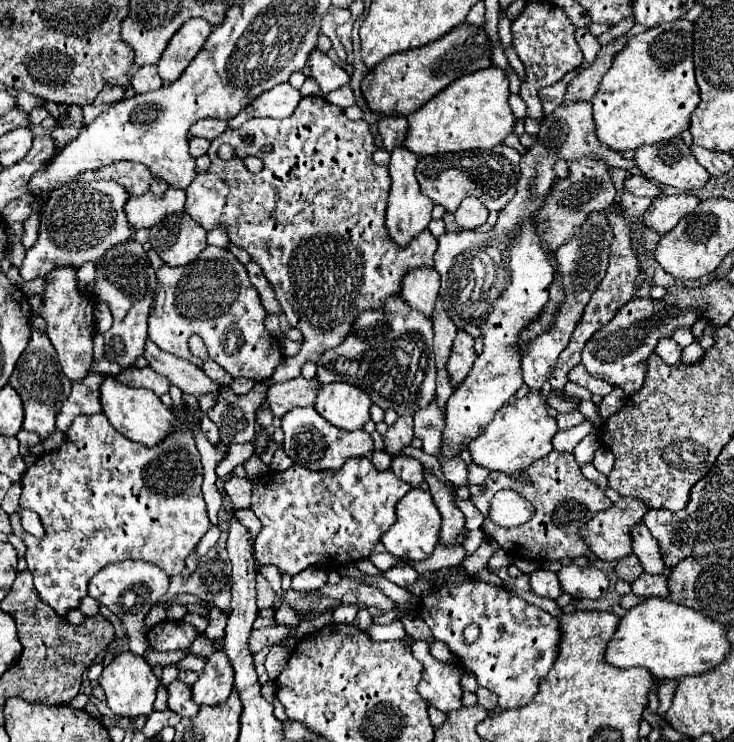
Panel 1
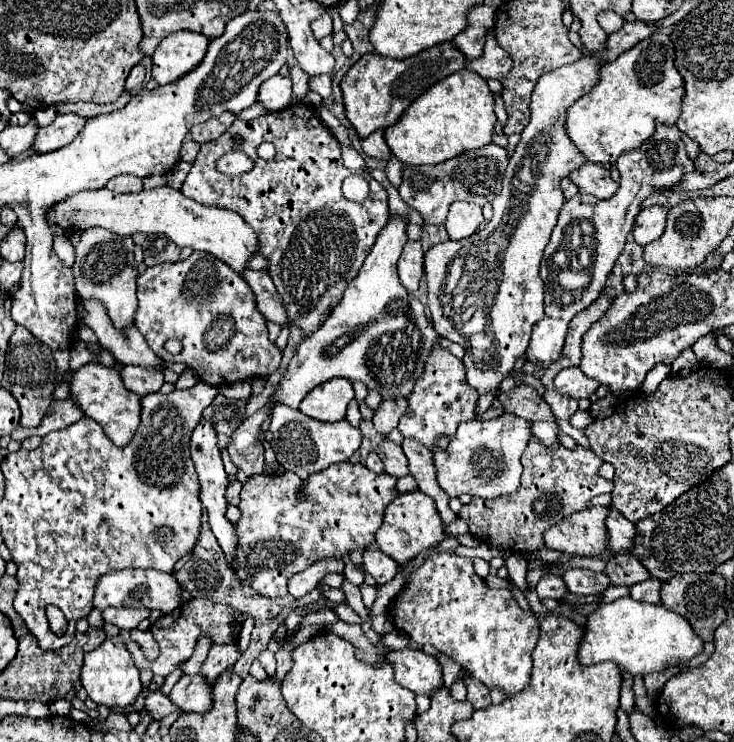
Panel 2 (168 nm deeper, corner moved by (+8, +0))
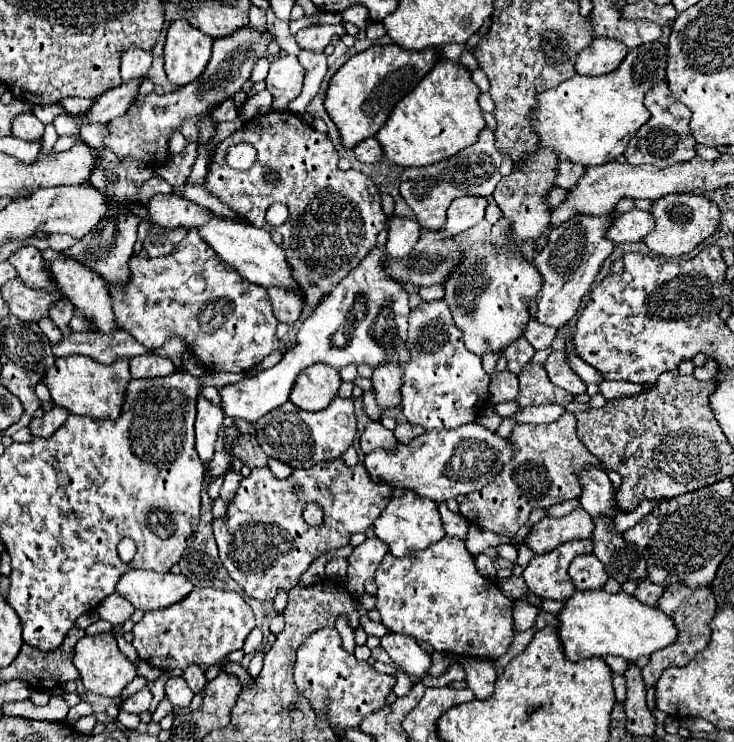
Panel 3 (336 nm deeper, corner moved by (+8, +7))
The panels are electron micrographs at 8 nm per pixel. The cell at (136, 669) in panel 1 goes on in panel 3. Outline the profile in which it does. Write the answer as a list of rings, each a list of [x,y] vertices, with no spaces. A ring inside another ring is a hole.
[[[103,632],[103,634],[95,634],[95,636],[85,636],[75,644],[75,656],[73,656],[73,664],[77,666],[83,686],[89,692],[101,694],[101,696],[109,696],[109,698],[119,698],[123,688],[137,676],[137,668],[135,664],[131,664],[125,654],[119,650],[117,640],[111,632]]]

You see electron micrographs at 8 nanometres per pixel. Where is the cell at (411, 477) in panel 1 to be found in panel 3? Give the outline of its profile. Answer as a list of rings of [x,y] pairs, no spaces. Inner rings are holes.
[[[369,422],[365,432],[361,434],[361,450],[373,452],[375,448],[395,448],[395,444],[399,444],[395,440],[395,434],[391,430],[387,430],[381,422]]]

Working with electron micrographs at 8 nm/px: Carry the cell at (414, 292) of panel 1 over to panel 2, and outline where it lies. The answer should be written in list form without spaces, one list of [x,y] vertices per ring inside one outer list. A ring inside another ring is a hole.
[[[407,241],[403,247],[403,253],[399,257],[399,279],[403,287],[413,293],[419,287],[419,281],[423,277],[423,249],[419,241]]]

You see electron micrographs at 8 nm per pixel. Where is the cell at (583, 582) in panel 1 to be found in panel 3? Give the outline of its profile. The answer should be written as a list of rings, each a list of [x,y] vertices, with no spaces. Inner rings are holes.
[[[581,554],[569,566],[569,576],[577,590],[599,590],[607,582],[607,572],[595,554]]]

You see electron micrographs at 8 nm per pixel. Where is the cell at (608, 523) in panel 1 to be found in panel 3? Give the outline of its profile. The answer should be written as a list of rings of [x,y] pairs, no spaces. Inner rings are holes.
[[[583,508],[573,510],[563,518],[543,518],[539,520],[531,534],[527,536],[527,546],[535,554],[545,554],[555,550],[557,546],[571,542],[571,540],[587,540],[593,534],[593,516],[587,514]]]

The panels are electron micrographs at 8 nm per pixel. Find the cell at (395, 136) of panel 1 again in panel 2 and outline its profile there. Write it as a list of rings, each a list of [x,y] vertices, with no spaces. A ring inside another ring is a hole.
[[[377,131],[377,133],[371,133],[367,139],[361,141],[361,147],[365,151],[365,155],[373,157],[373,159],[391,159],[391,151],[383,139],[383,131]]]

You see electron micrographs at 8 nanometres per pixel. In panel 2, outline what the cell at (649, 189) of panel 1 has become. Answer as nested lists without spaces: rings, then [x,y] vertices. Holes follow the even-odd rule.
[[[583,163],[583,167],[575,169],[569,179],[579,187],[579,193],[595,195],[597,199],[609,199],[619,189],[619,183],[615,183],[609,175],[609,169],[603,165]]]

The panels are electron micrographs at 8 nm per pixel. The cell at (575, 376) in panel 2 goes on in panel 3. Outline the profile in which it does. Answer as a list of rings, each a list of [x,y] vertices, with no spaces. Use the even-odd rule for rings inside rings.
[[[553,352],[547,362],[545,362],[545,368],[549,372],[549,378],[555,386],[563,388],[563,390],[569,390],[571,394],[585,394],[587,392],[587,386],[585,382],[573,372],[573,368],[569,366],[569,360],[565,354],[561,352]]]

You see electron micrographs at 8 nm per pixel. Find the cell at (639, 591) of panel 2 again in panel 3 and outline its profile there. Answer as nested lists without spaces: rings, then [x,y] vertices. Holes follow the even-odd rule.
[[[645,578],[645,580],[641,580],[639,584],[637,584],[637,590],[635,590],[635,598],[637,600],[643,600],[645,604],[649,604],[649,606],[657,606],[657,600],[659,600],[659,596],[663,594],[663,586],[657,586],[657,584],[653,584],[649,578]]]

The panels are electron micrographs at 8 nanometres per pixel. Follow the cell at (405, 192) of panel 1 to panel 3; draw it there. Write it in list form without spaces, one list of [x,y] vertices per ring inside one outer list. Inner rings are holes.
[[[375,246],[361,260],[361,264],[323,298],[315,312],[301,322],[297,344],[283,354],[277,366],[263,370],[257,376],[245,376],[241,382],[221,388],[225,416],[257,422],[267,412],[285,404],[299,372],[317,362],[337,370],[349,364],[367,364],[371,368],[379,368],[379,364],[387,364],[387,360],[395,360],[399,366],[407,364],[407,320],[411,314],[409,292],[403,284],[399,284],[399,280],[387,276],[385,268],[387,252],[385,248]]]

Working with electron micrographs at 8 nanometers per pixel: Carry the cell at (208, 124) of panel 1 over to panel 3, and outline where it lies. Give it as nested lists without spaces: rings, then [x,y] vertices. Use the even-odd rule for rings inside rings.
[[[225,100],[221,106],[217,106],[211,112],[211,120],[215,120],[215,122],[229,122],[233,118],[237,118],[237,108],[235,108],[233,100]]]

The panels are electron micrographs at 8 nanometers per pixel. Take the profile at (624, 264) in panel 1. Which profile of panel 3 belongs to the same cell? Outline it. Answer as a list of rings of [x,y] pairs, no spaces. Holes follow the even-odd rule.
[[[533,360],[523,366],[519,374],[519,388],[521,390],[517,402],[521,406],[545,406],[545,404],[567,406],[575,398],[571,392],[563,392],[561,388],[555,388],[543,364],[535,364]]]

